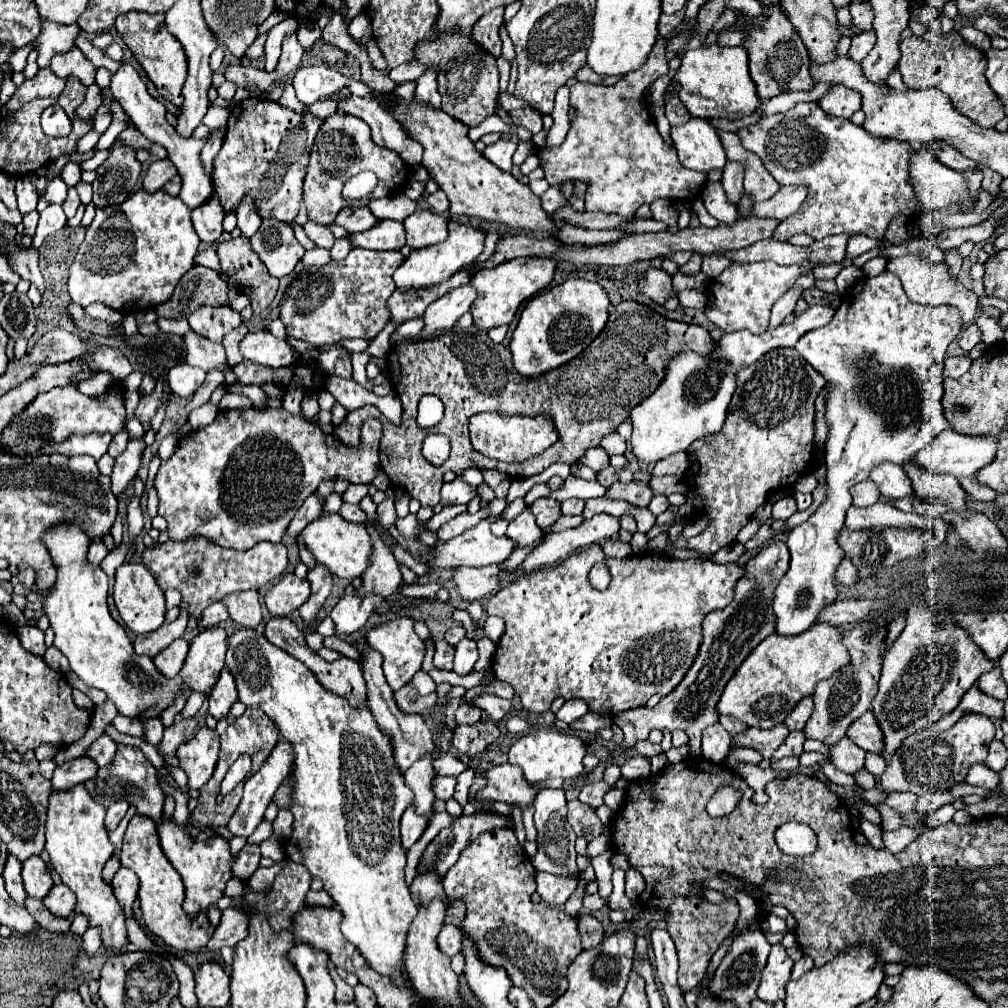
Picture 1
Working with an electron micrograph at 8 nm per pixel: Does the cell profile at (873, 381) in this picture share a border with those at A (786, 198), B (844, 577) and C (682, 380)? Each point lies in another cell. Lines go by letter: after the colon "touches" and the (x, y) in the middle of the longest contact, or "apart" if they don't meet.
A: apart
B: touches (836, 569)
C: touches (816, 328)

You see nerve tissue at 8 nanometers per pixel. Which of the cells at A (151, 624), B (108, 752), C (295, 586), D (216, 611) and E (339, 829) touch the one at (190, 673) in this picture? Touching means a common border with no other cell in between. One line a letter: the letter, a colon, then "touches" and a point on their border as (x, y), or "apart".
A: apart
B: apart
C: apart
D: touches (209, 626)
E: touches (226, 652)

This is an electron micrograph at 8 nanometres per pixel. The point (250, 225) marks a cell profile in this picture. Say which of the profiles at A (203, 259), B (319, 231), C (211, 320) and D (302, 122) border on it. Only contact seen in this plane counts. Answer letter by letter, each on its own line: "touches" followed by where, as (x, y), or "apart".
A: apart
B: apart
C: apart
D: touches (254, 203)

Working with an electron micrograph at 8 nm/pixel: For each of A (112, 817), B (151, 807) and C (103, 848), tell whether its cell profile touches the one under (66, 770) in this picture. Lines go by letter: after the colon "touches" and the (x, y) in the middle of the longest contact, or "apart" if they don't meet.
A: apart
B: touches (92, 777)
C: touches (67, 789)

